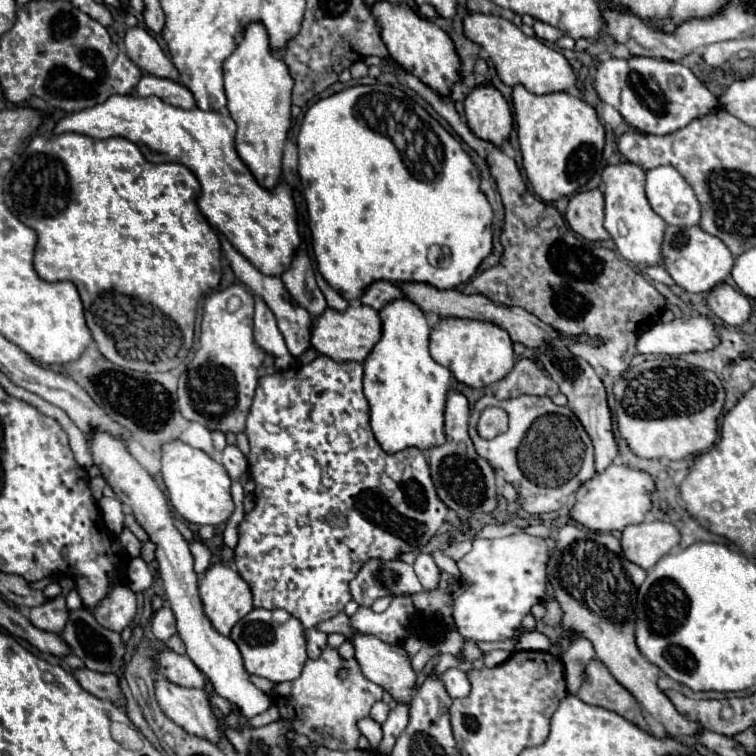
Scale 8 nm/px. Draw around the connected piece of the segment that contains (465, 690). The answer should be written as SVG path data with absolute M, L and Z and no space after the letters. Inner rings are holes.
M450 668L442 674L442 682L444 682L444 690L448 692L448 696L452 700L456 698L466 698L470 694L470 682L466 672L462 672L460 668Z

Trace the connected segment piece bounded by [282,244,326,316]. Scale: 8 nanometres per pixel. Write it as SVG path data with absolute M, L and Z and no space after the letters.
M302 244L292 266L282 274L282 282L290 292L292 300L310 312L310 316L320 316L326 310L326 300L314 280L310 260L306 256L306 246Z

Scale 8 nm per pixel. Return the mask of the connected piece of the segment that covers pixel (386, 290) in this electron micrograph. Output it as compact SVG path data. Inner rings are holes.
M378 280L378 282L372 282L364 294L360 296L360 302L374 308L374 310L380 310L386 302L392 302L396 298L402 298L402 292L398 286L394 286L392 282L384 282L384 280Z

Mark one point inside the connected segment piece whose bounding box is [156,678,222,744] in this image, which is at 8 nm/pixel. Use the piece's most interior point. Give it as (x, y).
(189, 707)

